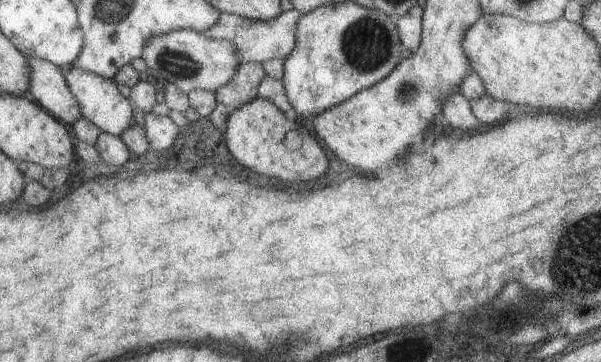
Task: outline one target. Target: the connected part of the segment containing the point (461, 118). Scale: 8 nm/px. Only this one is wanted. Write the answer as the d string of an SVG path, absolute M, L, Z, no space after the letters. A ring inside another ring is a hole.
M459 92L441 99L441 114L452 127L459 127L463 131L473 131L481 127L481 121L475 117L469 100Z

